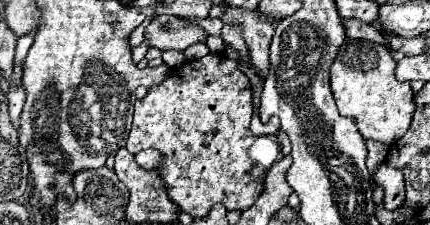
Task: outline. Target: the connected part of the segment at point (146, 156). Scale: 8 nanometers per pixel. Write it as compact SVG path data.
M153 148L141 150L134 155L134 158L137 164L146 170L159 170L164 162L160 152Z

